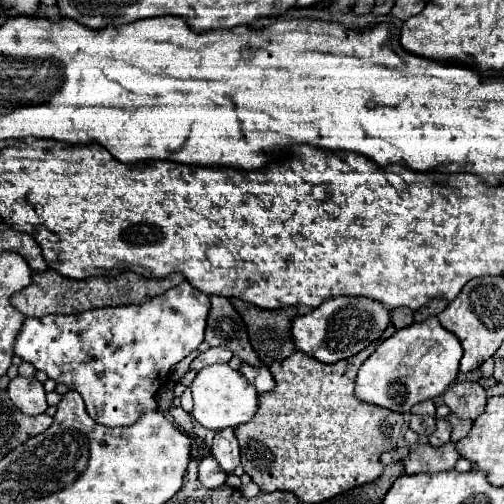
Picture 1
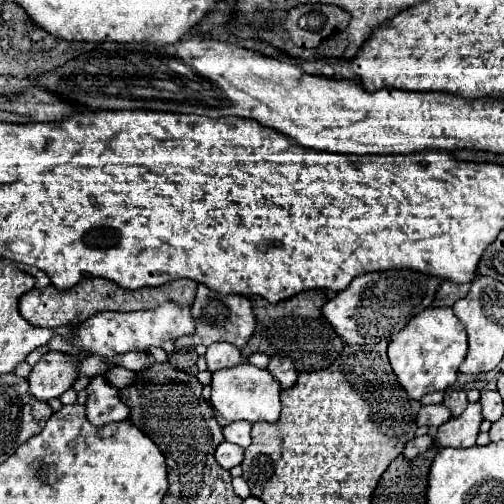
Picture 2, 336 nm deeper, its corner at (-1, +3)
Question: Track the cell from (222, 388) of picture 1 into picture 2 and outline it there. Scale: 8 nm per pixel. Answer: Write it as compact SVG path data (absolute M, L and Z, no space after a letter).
M241 363L229 369L219 369L211 379L211 403L215 411L227 421L275 421L281 413L279 403L279 383L267 373L267 369L259 369L251 363Z

